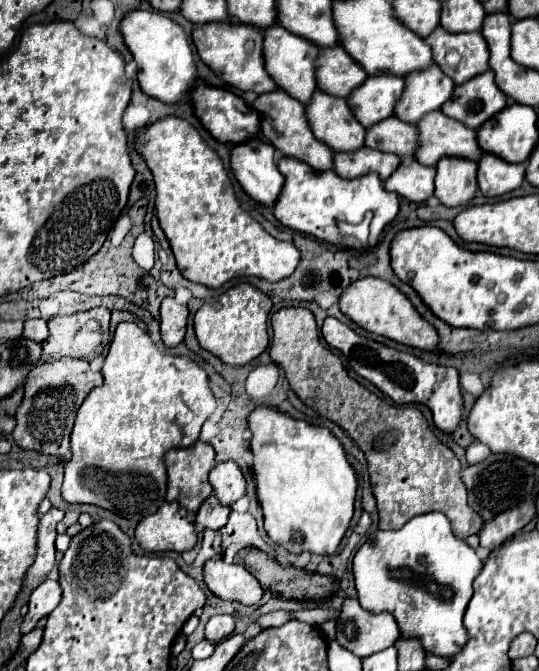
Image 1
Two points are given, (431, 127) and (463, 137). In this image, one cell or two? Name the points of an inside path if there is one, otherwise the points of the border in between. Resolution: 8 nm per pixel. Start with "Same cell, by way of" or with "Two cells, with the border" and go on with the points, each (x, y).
Same cell, by way of (447, 129)

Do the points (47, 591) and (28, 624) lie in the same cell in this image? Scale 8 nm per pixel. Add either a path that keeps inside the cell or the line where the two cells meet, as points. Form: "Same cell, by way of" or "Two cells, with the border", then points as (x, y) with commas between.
Same cell, by way of (31, 624)

